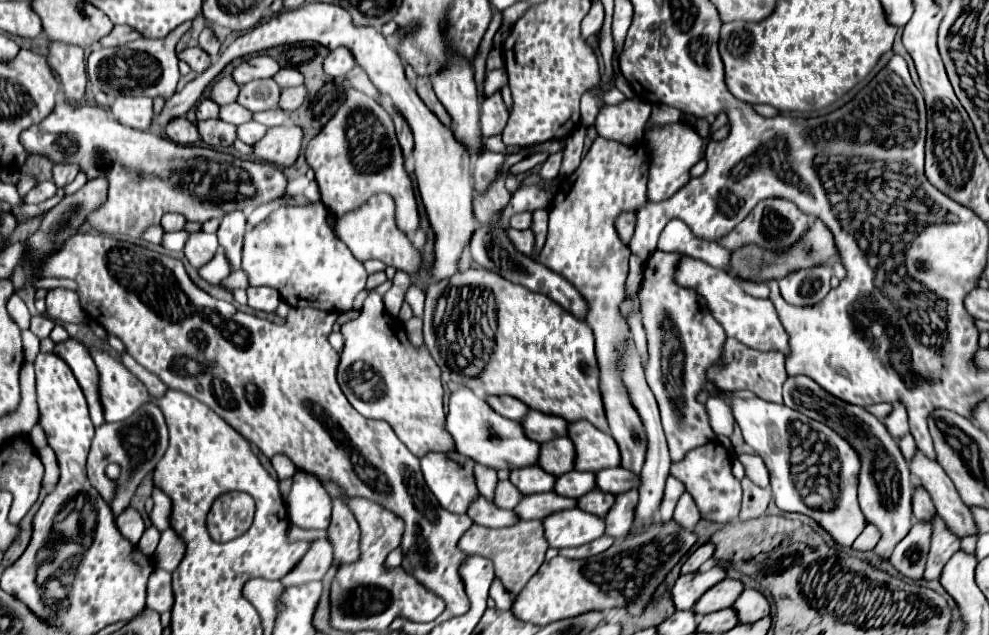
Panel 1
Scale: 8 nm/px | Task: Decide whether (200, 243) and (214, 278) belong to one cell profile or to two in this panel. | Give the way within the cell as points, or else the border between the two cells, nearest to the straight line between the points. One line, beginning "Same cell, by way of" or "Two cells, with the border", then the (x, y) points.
Two cells, with the border (196, 270), (205, 266), (214, 257), (214, 254), (216, 254), (216, 252), (219, 250)

